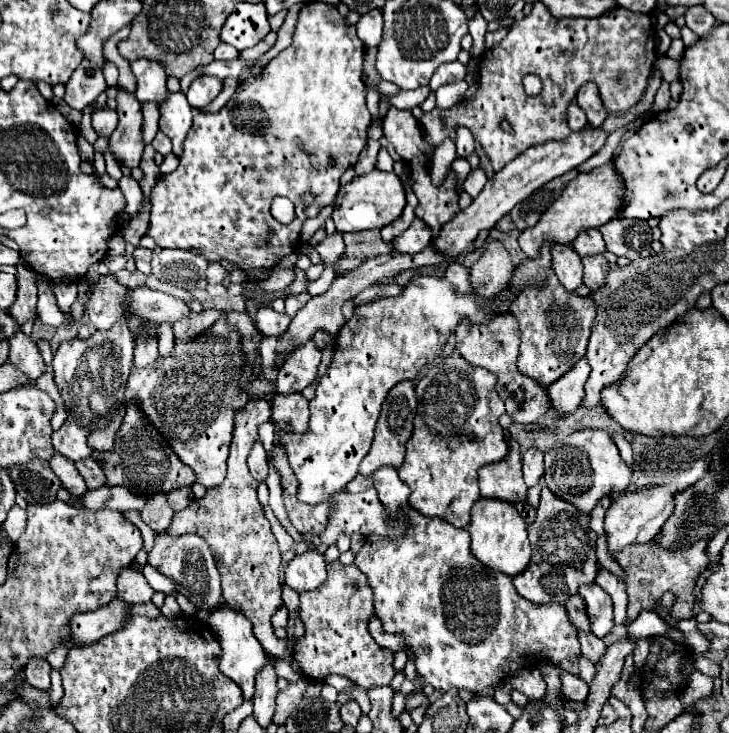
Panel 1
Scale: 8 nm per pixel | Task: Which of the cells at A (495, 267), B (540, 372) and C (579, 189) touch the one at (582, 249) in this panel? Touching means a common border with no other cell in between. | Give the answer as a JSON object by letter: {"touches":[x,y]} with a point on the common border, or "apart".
{"A":"apart","B":"apart","C":{"touches":[583,231]}}

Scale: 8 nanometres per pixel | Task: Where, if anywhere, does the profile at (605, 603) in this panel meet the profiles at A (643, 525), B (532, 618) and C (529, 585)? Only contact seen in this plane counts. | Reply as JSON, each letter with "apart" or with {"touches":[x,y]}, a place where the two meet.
{"A":"apart","B":"apart","C":{"touches":[584,584]}}

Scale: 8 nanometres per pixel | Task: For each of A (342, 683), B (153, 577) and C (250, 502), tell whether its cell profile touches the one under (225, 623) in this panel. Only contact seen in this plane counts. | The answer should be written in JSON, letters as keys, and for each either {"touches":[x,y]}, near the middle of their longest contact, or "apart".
{"A":"apart","B":"apart","C":{"touches":[251,627]}}

